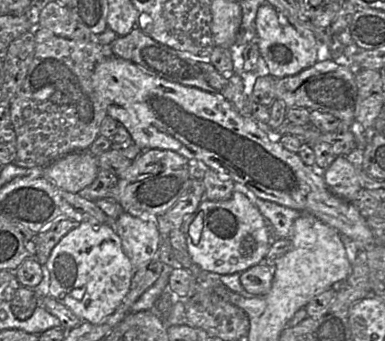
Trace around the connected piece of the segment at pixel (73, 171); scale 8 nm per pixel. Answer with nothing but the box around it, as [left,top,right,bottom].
[43,151,102,193]

